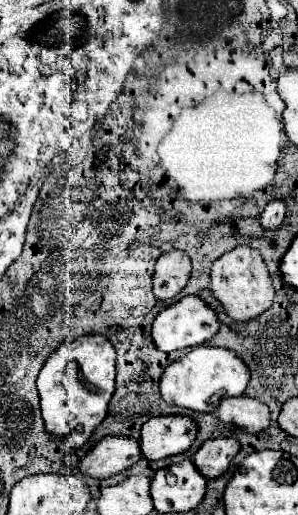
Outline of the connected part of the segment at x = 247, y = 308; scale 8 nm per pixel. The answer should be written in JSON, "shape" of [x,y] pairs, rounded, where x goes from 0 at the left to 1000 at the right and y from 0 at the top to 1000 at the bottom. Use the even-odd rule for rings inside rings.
{"shape":[[[826,476],[792,480],[718,507],[705,526],[705,565],[738,584],[779,623],[846,623],[852,616],[886,608],[919,584],[913,542],[872,499],[872,487]]]}

